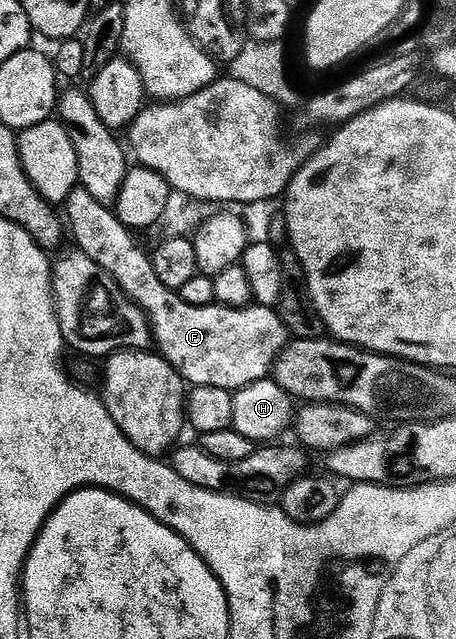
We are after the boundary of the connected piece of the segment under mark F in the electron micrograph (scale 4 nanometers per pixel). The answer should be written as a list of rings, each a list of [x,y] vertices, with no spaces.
[[[80,188],[73,190],[71,196],[63,204],[63,210],[69,217],[67,230],[73,233],[76,249],[81,250],[103,269],[109,273],[118,288],[142,311],[152,331],[152,341],[162,358],[170,363],[181,374],[190,387],[210,386],[211,388],[223,388],[230,392],[244,389],[261,379],[270,377],[273,363],[281,355],[291,335],[286,330],[283,319],[276,309],[268,306],[250,304],[247,306],[223,306],[214,304],[211,306],[192,306],[182,300],[180,293],[167,284],[159,281],[155,276],[152,257],[145,254],[137,247],[134,235],[122,222],[117,219],[116,213],[106,203],[95,200],[91,192]]]

